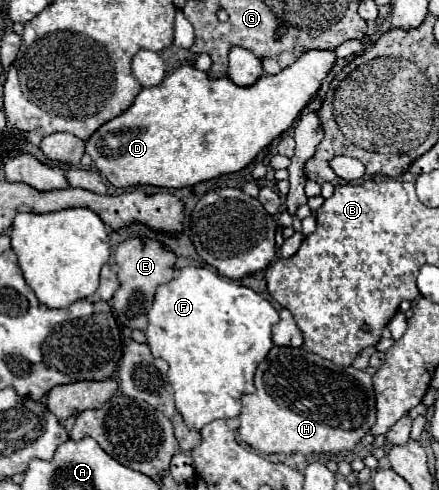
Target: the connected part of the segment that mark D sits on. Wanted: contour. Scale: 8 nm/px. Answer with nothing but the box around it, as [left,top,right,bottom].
[86,49,336,189]

